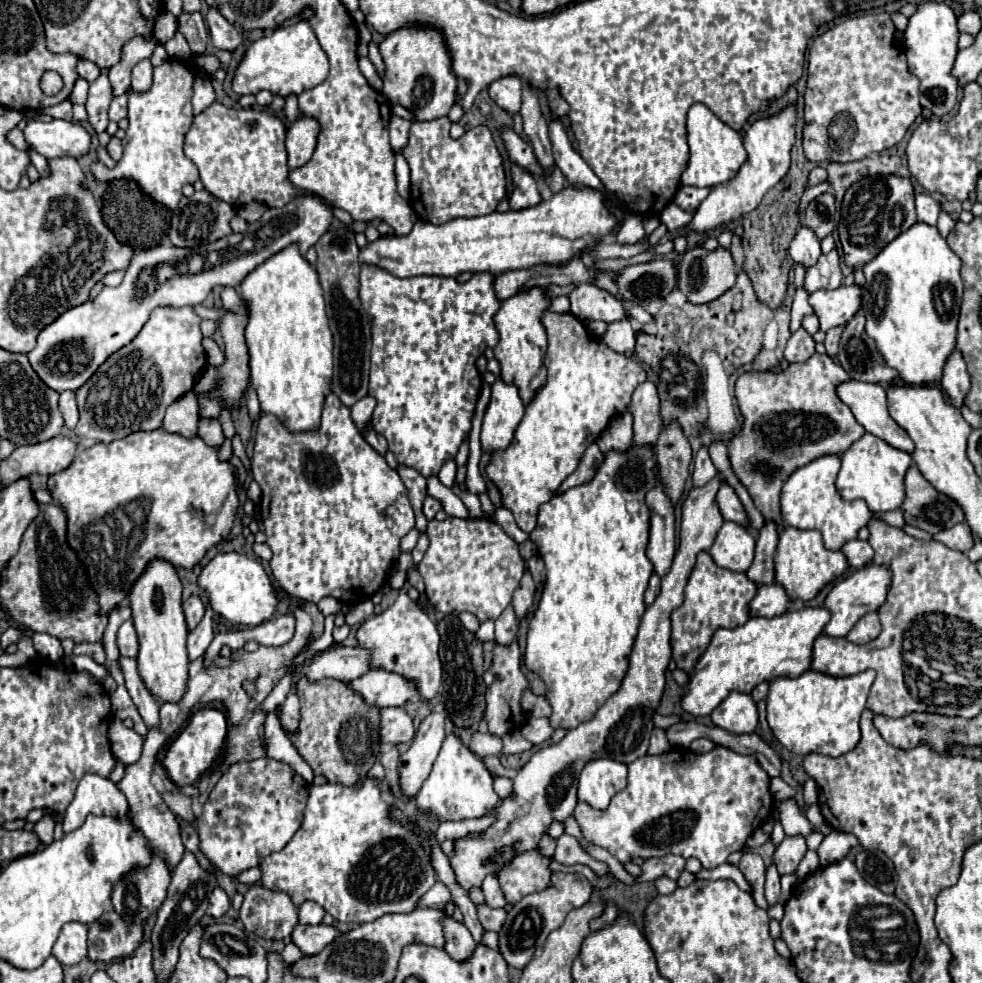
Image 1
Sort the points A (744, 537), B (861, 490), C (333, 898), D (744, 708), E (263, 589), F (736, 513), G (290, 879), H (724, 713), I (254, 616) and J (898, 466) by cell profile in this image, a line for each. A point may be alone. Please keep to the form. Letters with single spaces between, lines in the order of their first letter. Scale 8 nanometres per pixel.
A
B J
C G
D H
E I
F

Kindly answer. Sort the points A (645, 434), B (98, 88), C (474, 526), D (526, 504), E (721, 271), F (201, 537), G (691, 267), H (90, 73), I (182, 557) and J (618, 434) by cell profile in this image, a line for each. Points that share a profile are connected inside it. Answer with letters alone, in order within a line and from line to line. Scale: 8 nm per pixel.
A
B
C
D
E G
F I
H
J

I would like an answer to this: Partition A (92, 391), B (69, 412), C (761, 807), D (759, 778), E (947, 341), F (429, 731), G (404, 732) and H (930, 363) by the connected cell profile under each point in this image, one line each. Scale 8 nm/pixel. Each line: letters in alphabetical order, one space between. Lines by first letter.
A
B
C D
E H
F
G

